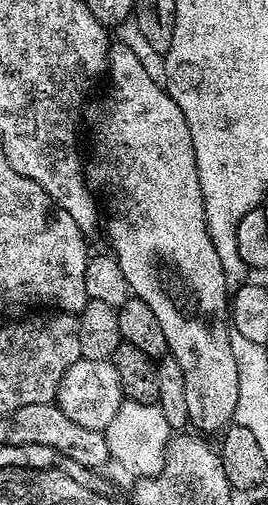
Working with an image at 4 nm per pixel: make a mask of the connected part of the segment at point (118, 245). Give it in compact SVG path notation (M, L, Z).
M113 42L108 48L108 70L107 74L112 75L108 83L108 92L93 105L92 111L96 114L96 132L92 135L92 160L87 160L86 175L93 188L104 187L108 194L108 207L112 210L112 216L107 216L108 239L112 242L111 254L118 261L122 273L126 273L129 292L137 299L144 299L150 309L154 309L154 317L158 317L158 325L162 325L162 333L166 333L168 351L182 365L186 373L186 413L188 414L191 426L197 432L216 431L227 428L233 422L235 405L238 404L238 368L234 361L234 353L231 351L230 334L230 282L224 275L222 262L218 259L218 252L214 249L214 242L207 233L206 209L202 197L202 185L198 177L198 165L194 157L194 141L190 141L190 125L186 125L186 117L182 109L170 97L170 93L163 87L154 83L153 78L146 73L145 68L138 61L136 54L120 42Z

